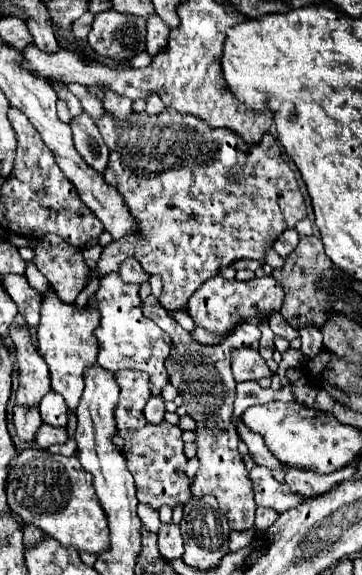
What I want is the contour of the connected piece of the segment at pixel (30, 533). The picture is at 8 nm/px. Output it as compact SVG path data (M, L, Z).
M23 524L23 534L25 534L25 544L39 542L39 540L45 536L39 528L35 528L35 526L31 526L31 524Z

